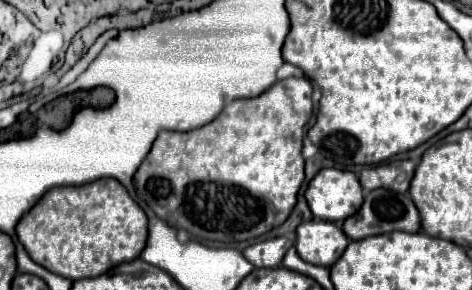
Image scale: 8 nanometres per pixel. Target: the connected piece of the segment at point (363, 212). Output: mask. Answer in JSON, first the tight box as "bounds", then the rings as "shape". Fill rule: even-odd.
{"bounds":[342,190,420,240],"shape":[[[372,190],[364,196],[364,204],[360,206],[360,210],[346,218],[342,224],[342,230],[346,232],[348,240],[362,240],[368,236],[376,236],[376,234],[386,234],[386,232],[394,232],[394,230],[404,230],[404,232],[418,232],[420,230],[420,214],[412,202],[412,198],[408,194],[394,194],[390,190]]]}

